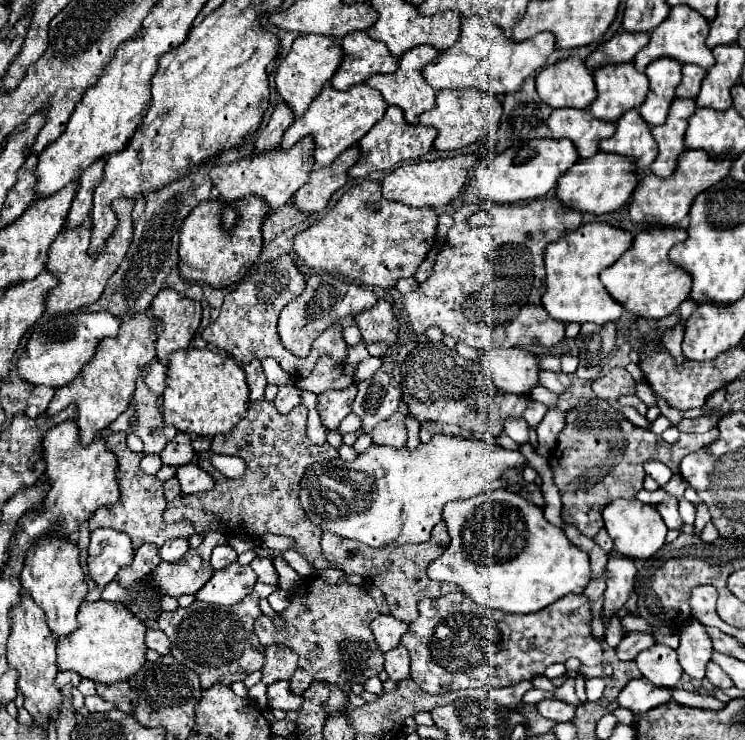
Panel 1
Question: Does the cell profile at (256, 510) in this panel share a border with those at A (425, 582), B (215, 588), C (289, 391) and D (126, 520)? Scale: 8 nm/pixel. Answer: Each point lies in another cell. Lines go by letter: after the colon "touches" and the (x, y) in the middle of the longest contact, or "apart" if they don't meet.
A: touches (321, 551)
B: apart
C: touches (283, 414)
D: touches (175, 523)

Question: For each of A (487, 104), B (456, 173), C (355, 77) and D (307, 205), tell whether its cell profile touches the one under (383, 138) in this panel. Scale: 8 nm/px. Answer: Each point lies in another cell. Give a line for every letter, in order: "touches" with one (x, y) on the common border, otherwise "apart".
A: touches (433, 128)
B: touches (405, 162)
C: apart
D: touches (354, 162)

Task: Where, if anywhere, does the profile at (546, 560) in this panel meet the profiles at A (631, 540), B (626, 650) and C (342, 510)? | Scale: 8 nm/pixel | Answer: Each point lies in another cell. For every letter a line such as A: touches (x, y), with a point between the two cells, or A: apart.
A: apart
B: apart
C: touches (458, 500)

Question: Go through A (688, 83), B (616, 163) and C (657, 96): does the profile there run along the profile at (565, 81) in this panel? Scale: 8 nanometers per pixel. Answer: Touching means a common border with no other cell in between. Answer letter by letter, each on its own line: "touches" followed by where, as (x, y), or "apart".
A: apart
B: apart
C: apart

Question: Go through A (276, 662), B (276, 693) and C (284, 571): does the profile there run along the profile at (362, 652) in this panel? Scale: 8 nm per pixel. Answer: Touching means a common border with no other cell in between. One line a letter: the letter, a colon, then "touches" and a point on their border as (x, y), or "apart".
A: touches (291, 650)
B: touches (292, 690)
C: touches (296, 586)

